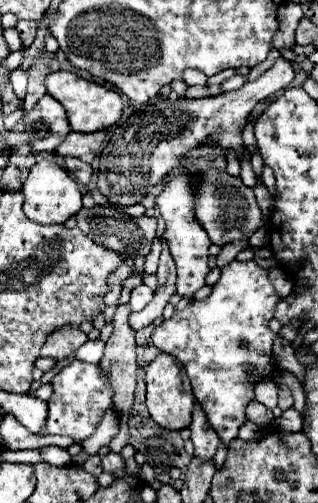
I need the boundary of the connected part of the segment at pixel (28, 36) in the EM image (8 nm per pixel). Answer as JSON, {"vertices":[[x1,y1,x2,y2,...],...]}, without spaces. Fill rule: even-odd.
{"vertices":[[20,20,16,24,16,30,20,34,20,40,22,40,22,46,28,48,36,36,36,22,34,20]]}

